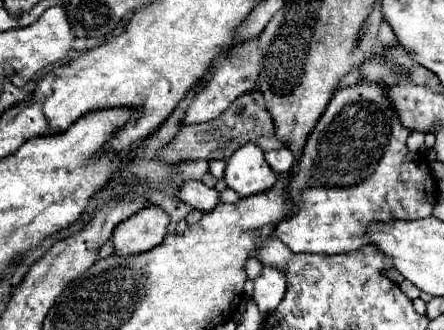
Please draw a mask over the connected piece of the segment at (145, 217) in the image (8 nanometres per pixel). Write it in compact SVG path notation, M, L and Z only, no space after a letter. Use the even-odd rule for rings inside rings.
M150 204L148 208L142 208L138 214L130 216L128 220L120 222L112 232L112 244L114 254L118 256L130 256L148 252L154 246L158 246L166 232L168 232L168 214Z

